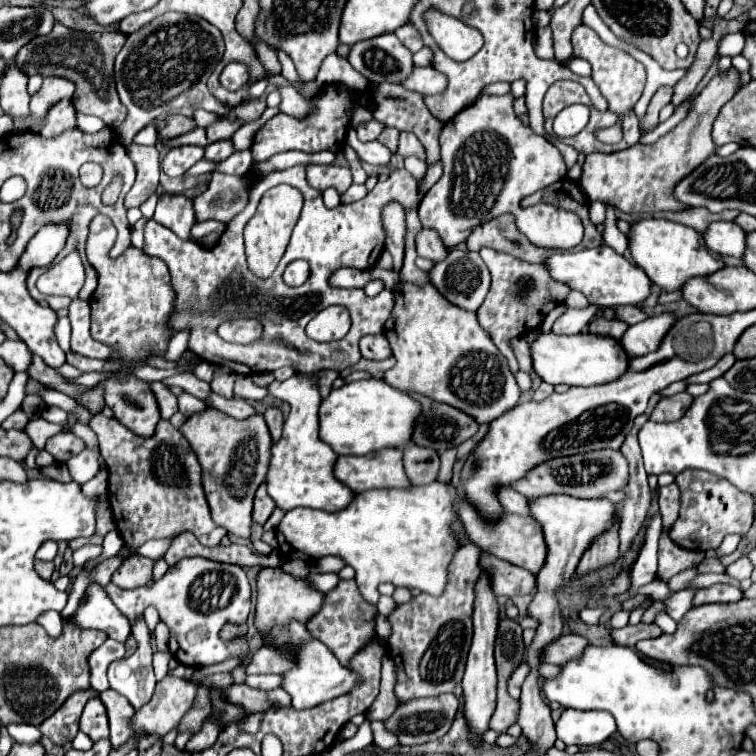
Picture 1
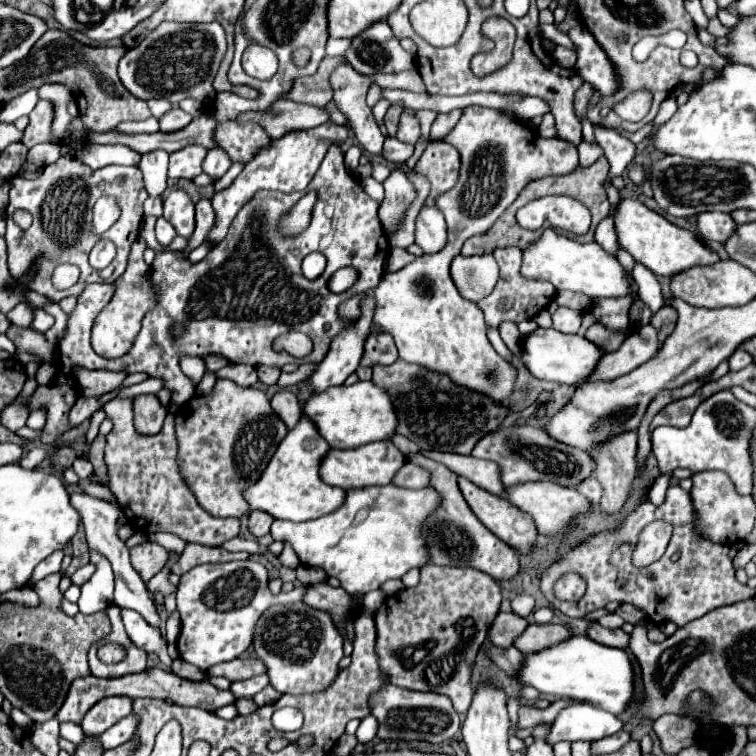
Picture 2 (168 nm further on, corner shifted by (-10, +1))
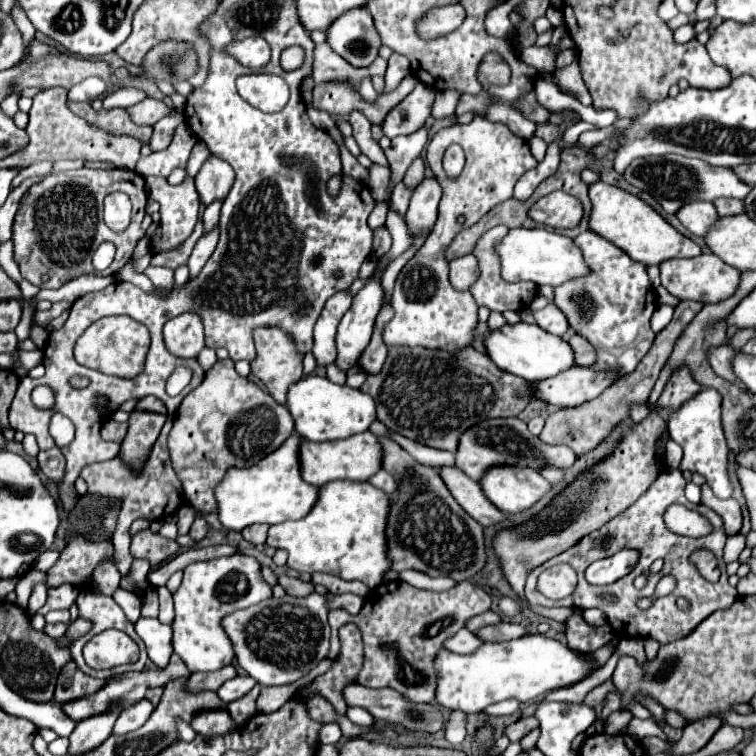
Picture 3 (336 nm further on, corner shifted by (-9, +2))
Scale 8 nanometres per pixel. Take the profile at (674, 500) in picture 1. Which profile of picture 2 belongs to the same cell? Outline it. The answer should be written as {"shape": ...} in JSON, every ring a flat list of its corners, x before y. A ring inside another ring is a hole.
{"shape":[[669,486,665,494,665,502,661,506,651,508,651,516,649,516,649,500,643,500,635,508,635,512,631,512,619,524,619,528,605,530,585,540,575,550,563,554,541,574,539,588,547,598,547,602,569,618,583,618,595,608,605,608,607,602,621,602,621,604,633,604,635,608,645,612,647,620,653,624,673,622,677,628,685,626,695,618,701,618,703,614,719,606,729,606,755,596,755,590,737,582,731,548,723,544,715,544,695,532,695,510,691,504,691,496,687,496,687,492,681,486],[653,520,665,520,673,524,675,530,671,538,671,554,679,550,681,558,677,562,671,562,667,550,651,566,635,568,631,566,631,554,637,542,637,534],[565,572,579,572,587,580,587,592,579,602,557,602,553,596,553,584],[647,572,653,572,655,580,649,580],[657,604,659,604,659,614,655,614]]}

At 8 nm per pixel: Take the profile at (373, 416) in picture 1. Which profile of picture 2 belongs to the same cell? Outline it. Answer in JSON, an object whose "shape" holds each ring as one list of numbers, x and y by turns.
{"shape":[[357,382,353,386,331,386,323,392,313,392,303,404,307,416,331,448,357,448,369,442,385,440,395,434,397,416,387,392,373,382]]}

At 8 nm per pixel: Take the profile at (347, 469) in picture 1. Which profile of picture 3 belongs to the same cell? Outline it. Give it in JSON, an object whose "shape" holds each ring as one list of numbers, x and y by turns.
{"shape":[[364,431,362,435,354,435,354,439,340,439,338,443,310,443,304,441,300,447,300,467,302,467,302,479,306,479,310,485,322,487,332,481,350,479,350,481,368,481,374,473,382,469,384,449,380,445,380,439]]}

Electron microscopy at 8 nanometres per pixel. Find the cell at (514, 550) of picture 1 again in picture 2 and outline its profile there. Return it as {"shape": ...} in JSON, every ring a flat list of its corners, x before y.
{"shape":[[457,478,457,484,459,484,461,492,463,492,465,502,467,502,469,508,473,510,473,514,475,514,497,538,501,538,503,542,507,542,507,544,513,546,513,548,519,548,521,552,527,552,527,550,535,544,535,540,537,540,537,526,535,526,535,522,531,520,531,516,527,516,527,514,521,512,519,508,511,506,507,500,503,500,503,498,499,498,499,496,495,496,495,494,489,494,487,490,475,486,475,484,469,482,467,478]]}

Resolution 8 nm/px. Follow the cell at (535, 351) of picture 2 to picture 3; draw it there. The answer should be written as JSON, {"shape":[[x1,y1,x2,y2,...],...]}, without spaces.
{"shape":[[516,323,516,325,504,325,498,331,492,331,486,337,486,349,490,359,504,371,518,375,526,381,542,381,548,377,554,377,574,365,574,351,570,345,548,331,544,331,538,325,528,323]]}

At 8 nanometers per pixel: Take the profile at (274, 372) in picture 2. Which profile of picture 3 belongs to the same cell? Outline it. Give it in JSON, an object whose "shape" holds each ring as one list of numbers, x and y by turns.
{"shape":[[276,329,254,331,256,359,250,363,252,373,266,385,268,393,280,405,286,405,288,389,302,379,302,355,294,351,290,337]]}

